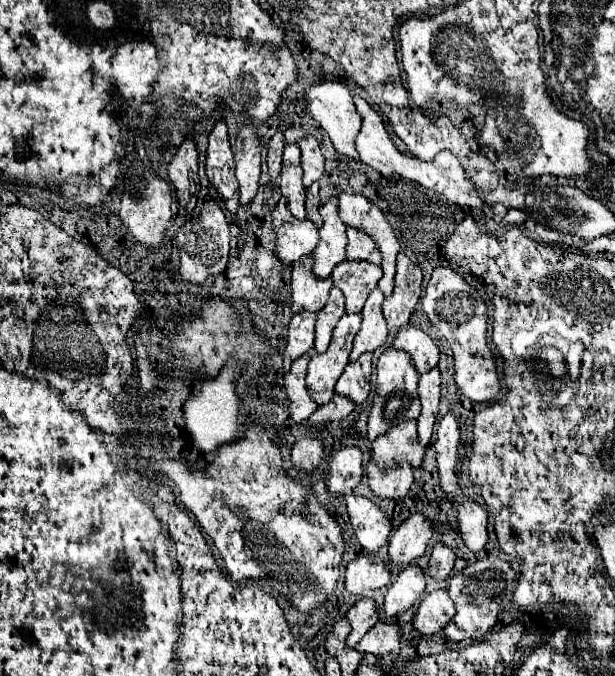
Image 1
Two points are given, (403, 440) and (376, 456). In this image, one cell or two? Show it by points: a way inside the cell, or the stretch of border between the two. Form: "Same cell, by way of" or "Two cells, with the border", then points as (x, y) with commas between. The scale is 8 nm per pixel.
Same cell, by way of (389, 451)

